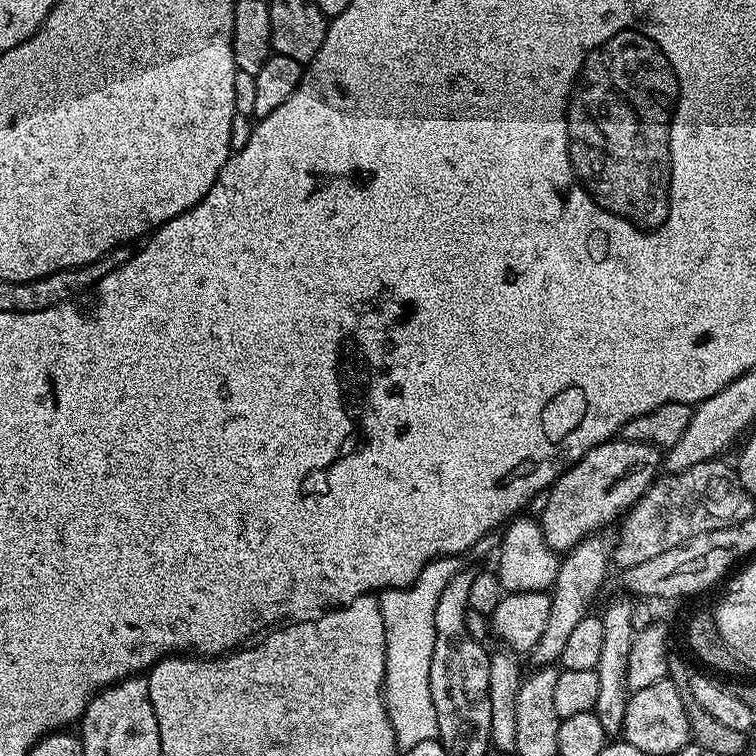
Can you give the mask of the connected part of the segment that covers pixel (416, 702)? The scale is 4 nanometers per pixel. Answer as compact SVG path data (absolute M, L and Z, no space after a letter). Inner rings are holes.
M441 556L432 560L418 574L418 578L406 588L385 588L378 599L382 610L382 622L386 626L386 674L384 675L384 705L394 730L397 749L418 746L418 742L437 739L438 718L434 714L434 698L430 698L430 658L434 658L434 609L438 607L438 598L446 590L446 582L461 571L460 556Z

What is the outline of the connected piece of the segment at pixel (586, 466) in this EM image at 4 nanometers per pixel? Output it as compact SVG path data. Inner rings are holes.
M613 438L591 448L547 489L548 501L538 513L538 519L548 545L558 554L567 554L574 545L600 530L603 524L627 513L657 479L659 468L662 468L662 452L655 444Z

